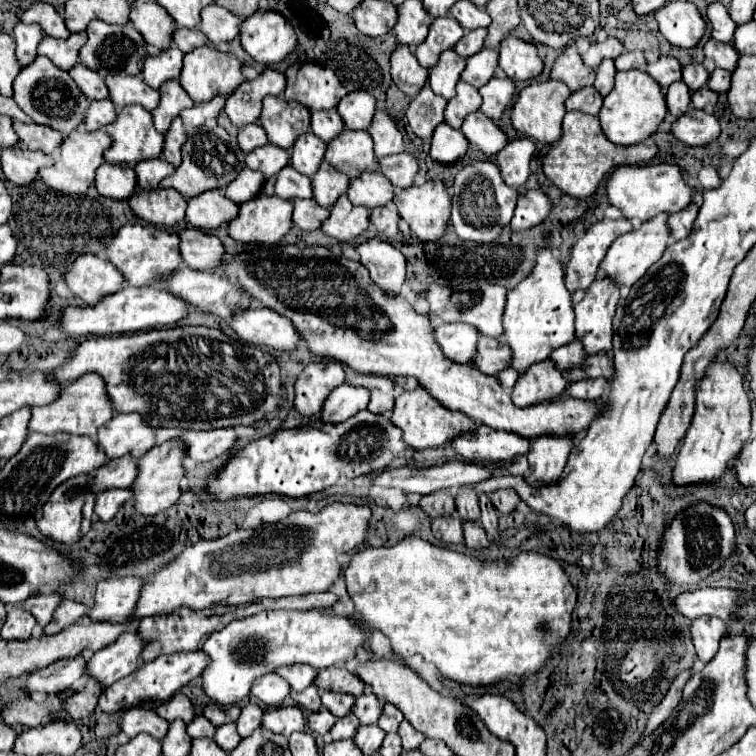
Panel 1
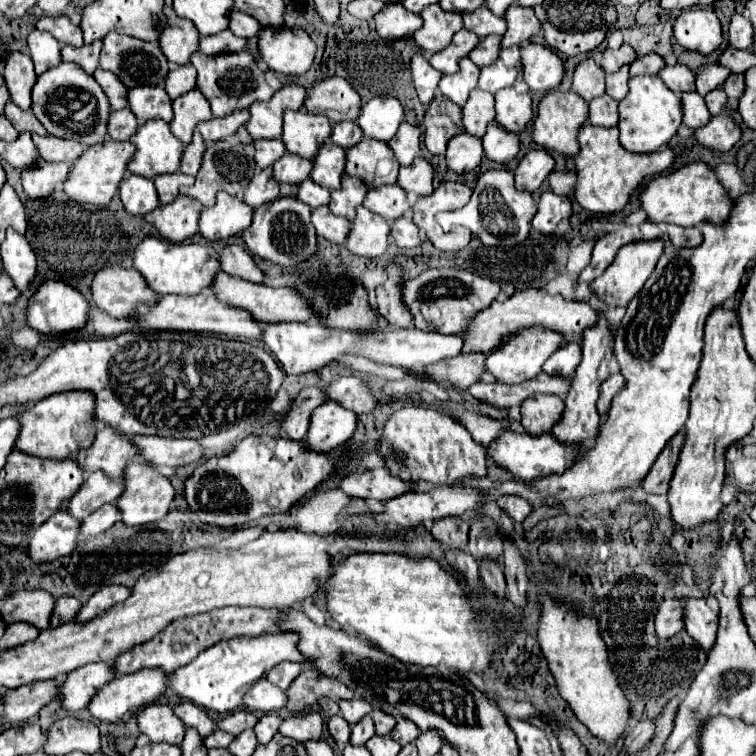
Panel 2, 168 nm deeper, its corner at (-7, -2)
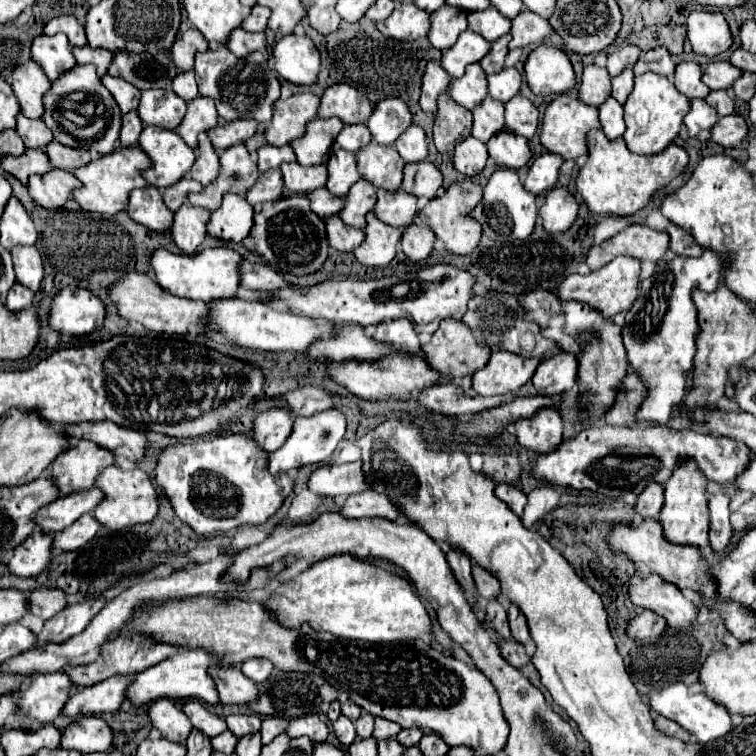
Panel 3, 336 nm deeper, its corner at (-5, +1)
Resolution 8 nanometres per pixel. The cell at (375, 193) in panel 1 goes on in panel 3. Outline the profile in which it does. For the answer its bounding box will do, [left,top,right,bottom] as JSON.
[374,188,416,228]

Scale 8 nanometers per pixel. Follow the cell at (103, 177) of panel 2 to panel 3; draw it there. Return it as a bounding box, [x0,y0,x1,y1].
[72,146,150,216]

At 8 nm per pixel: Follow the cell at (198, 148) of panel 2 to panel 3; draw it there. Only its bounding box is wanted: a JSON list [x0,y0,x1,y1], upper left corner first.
[190,132,218,186]

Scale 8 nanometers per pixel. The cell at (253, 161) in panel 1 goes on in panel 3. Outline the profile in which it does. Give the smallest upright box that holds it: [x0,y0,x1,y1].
[280,162,326,194]

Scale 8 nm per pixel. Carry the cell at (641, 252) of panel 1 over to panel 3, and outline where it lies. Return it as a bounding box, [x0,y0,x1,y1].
[558,256,642,318]

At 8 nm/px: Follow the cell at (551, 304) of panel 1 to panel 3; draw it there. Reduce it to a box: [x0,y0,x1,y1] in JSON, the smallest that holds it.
[472,352,540,396]

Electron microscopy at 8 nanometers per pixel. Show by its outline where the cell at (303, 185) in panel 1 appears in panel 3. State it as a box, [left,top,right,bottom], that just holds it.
[306,188,344,218]

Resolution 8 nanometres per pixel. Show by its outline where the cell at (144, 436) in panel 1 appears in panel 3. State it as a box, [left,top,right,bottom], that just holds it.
[44,440,114,494]

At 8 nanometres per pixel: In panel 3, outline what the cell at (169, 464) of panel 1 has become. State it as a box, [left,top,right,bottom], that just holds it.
[94,466,160,530]

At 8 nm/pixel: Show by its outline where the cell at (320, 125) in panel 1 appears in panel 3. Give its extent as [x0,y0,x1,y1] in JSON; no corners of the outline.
[336,124,370,152]

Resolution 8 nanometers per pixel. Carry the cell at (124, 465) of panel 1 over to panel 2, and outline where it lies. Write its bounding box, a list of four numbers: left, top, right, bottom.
[66,471,124,519]

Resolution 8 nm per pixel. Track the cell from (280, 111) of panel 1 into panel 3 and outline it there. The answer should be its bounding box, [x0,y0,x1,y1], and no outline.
[292,118,344,166]

